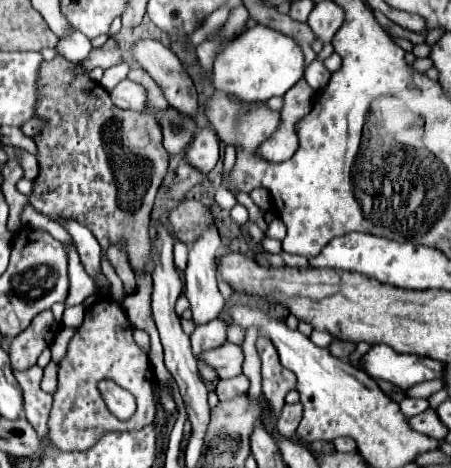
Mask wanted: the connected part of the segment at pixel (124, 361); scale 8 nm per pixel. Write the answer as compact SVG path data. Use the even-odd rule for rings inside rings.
M109 297L99 299L91 309L87 309L83 325L73 335L73 339L69 341L65 357L59 361L59 387L53 393L53 409L49 415L49 441L55 443L61 451L87 451L89 447L93 447L93 443L97 443L97 439L101 435L105 435L109 431L119 431L119 433L121 431L135 431L135 429L141 429L141 427L153 423L155 411L157 411L155 375L153 375L153 369L149 365L147 355L133 341L131 329L133 327L129 323L125 311L121 309L121 305L113 303ZM101 379L113 379L117 385L121 385L123 389L127 389L135 395L137 411L129 421L119 421L103 403L103 399L97 391L97 381L101 381Z

